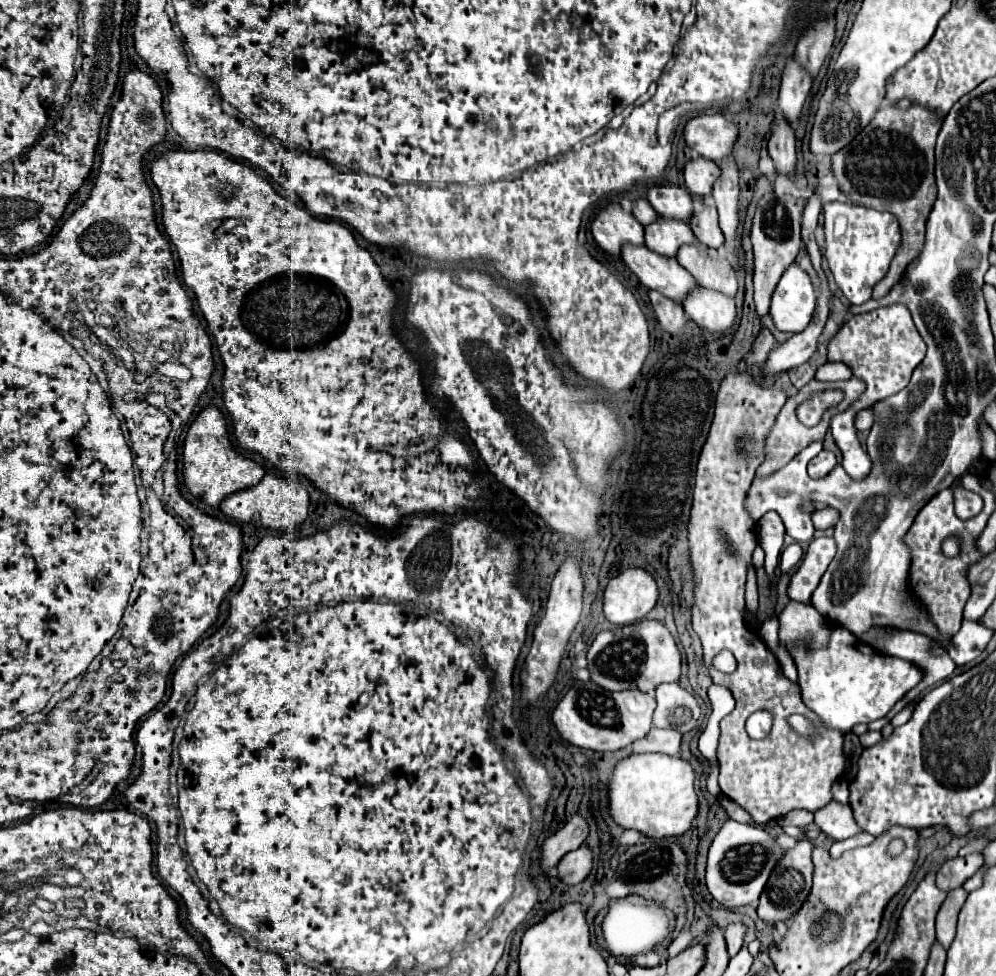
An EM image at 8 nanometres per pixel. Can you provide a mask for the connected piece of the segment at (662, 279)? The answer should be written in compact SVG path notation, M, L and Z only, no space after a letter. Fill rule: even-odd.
M625 244L623 262L635 272L645 288L657 290L673 302L683 302L697 288L693 276L677 260L657 256L645 246Z

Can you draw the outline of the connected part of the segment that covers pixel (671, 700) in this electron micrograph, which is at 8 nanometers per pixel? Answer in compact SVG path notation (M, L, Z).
M659 684L657 690L657 710L653 714L653 726L675 728L679 732L689 732L697 728L701 718L699 700L683 690L679 684Z

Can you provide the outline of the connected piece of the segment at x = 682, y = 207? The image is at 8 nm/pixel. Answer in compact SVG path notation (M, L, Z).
M653 186L647 190L647 200L655 208L655 212L669 220L691 222L693 202L685 188L679 186Z

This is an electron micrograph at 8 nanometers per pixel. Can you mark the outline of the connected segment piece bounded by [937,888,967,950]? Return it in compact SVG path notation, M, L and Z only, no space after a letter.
M957 888L949 892L947 900L943 902L939 914L937 914L937 940L947 950L955 938L955 926L957 926L957 914L967 898L967 892L963 888Z

